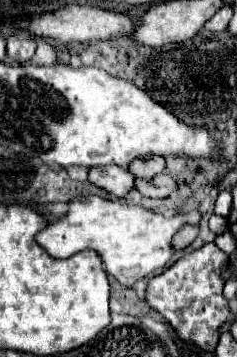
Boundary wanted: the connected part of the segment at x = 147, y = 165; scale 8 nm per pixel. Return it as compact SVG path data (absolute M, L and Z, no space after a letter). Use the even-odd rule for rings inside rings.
M148 157L148 159L134 159L128 167L128 171L134 175L134 177L140 177L140 179L150 179L158 173L164 173L166 169L166 161L162 157Z

